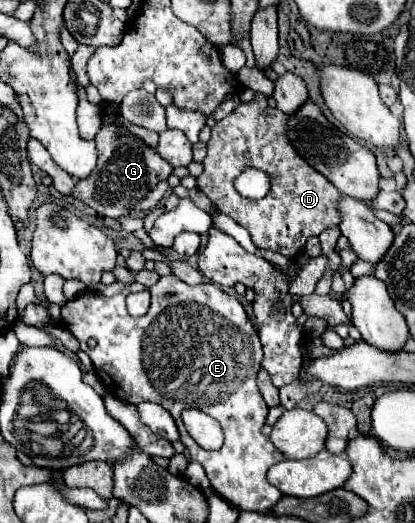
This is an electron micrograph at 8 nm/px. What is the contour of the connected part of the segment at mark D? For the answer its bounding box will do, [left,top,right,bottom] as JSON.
[196,92,340,260]

